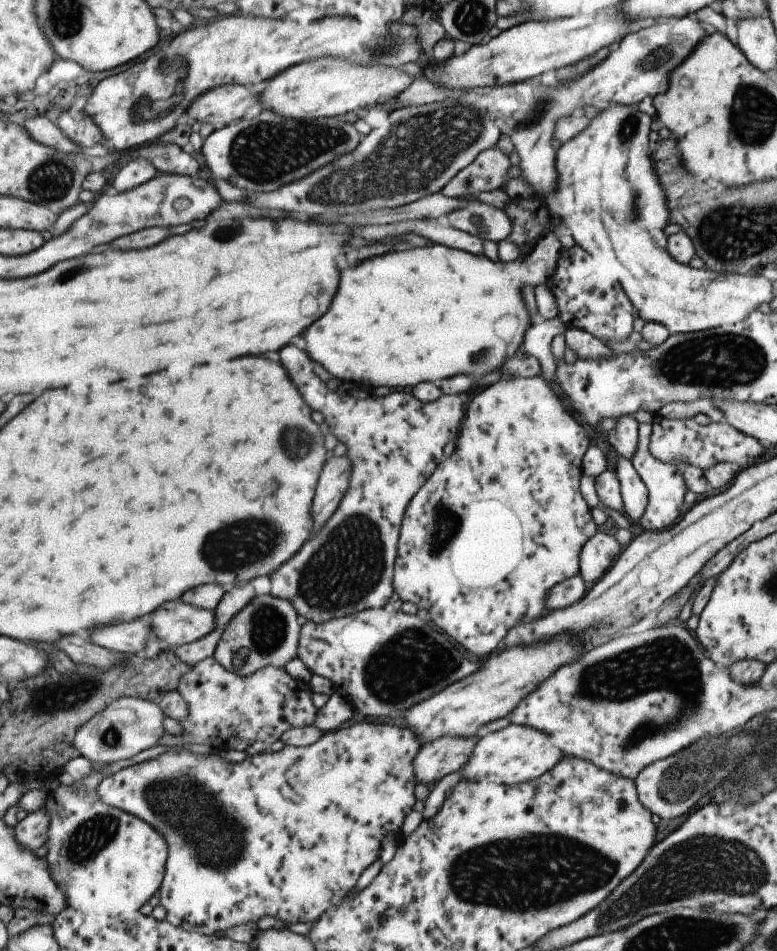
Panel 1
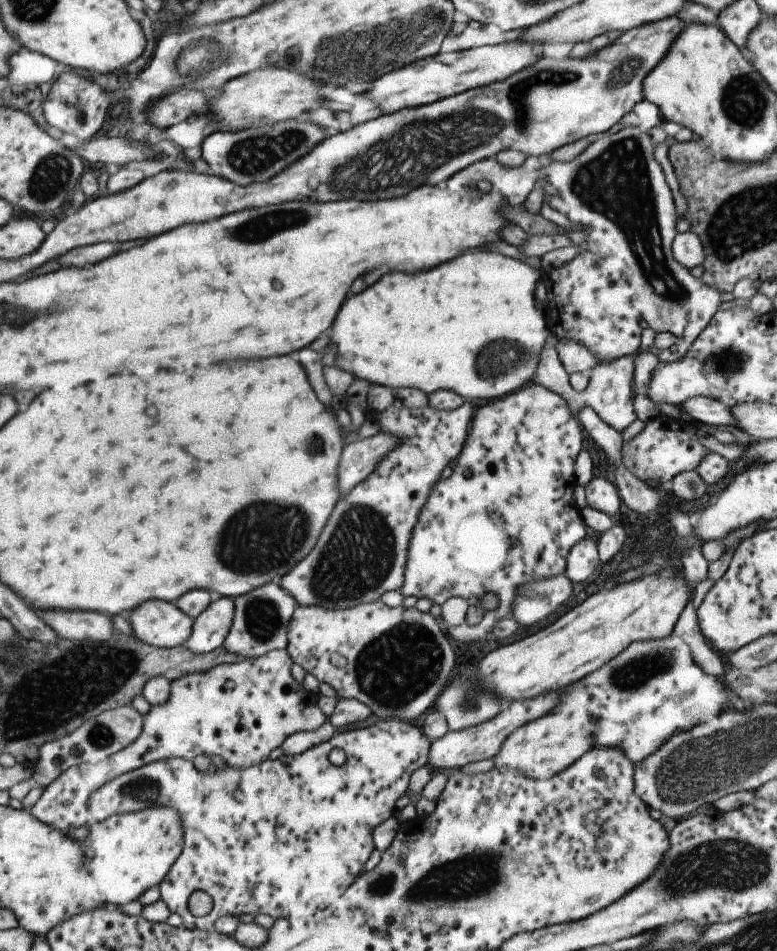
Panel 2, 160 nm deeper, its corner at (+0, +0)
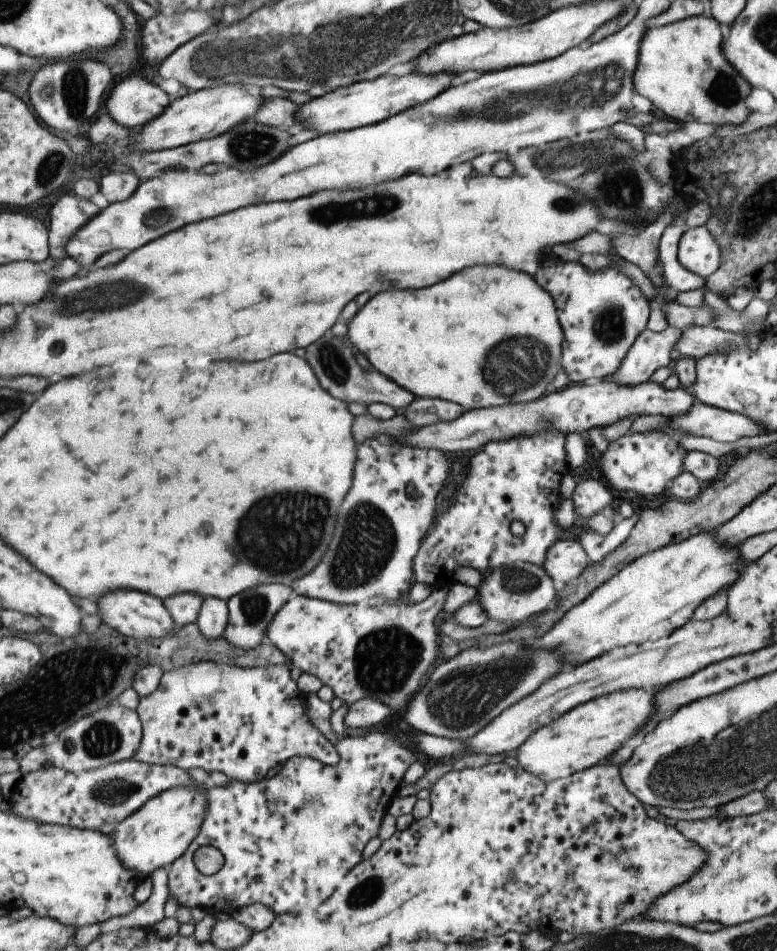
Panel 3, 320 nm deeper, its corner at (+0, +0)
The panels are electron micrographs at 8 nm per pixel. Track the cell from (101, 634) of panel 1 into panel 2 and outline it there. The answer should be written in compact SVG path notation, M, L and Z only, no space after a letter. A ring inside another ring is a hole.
M35 610L35 614L52 629L60 639L107 640L115 631L111 627L111 618L98 612L81 612L81 610Z

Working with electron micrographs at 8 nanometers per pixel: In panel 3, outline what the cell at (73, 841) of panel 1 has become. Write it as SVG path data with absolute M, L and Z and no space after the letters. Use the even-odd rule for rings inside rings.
M197 783L196 785L172 786L145 801L137 810L120 820L115 830L109 834L114 842L118 861L121 861L126 869L134 870L134 873L145 873L146 876L155 869L169 867L176 858L179 858L185 852L189 843L198 833L206 813L205 795L200 784Z

